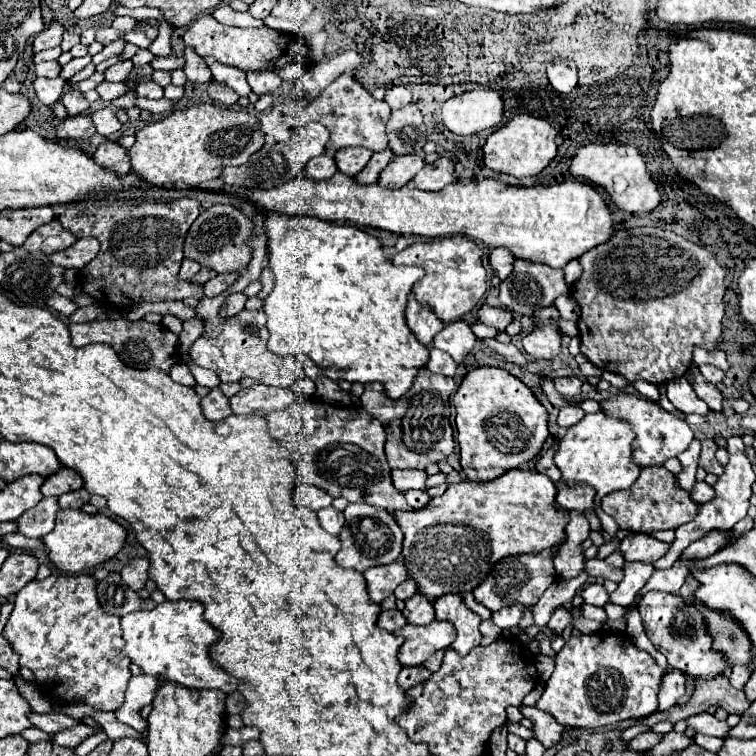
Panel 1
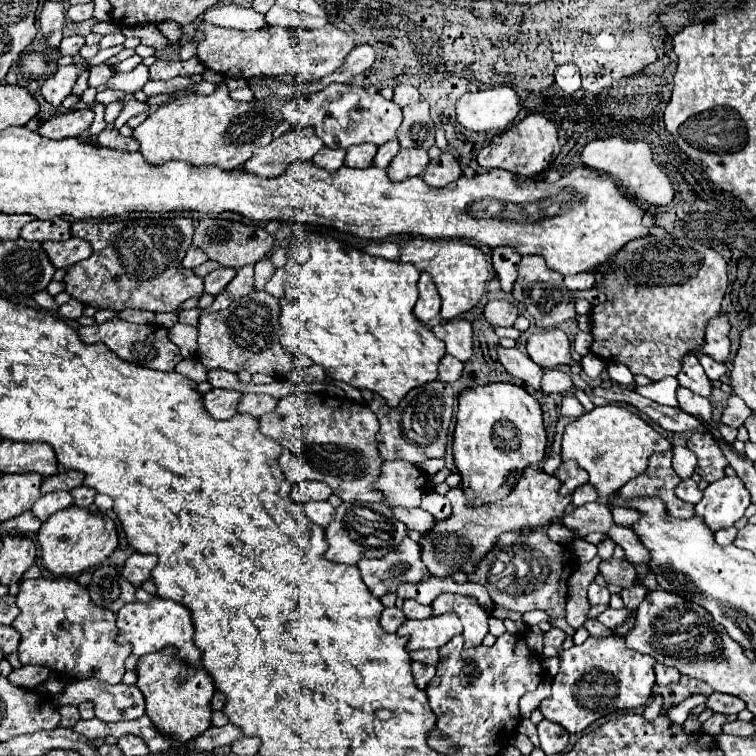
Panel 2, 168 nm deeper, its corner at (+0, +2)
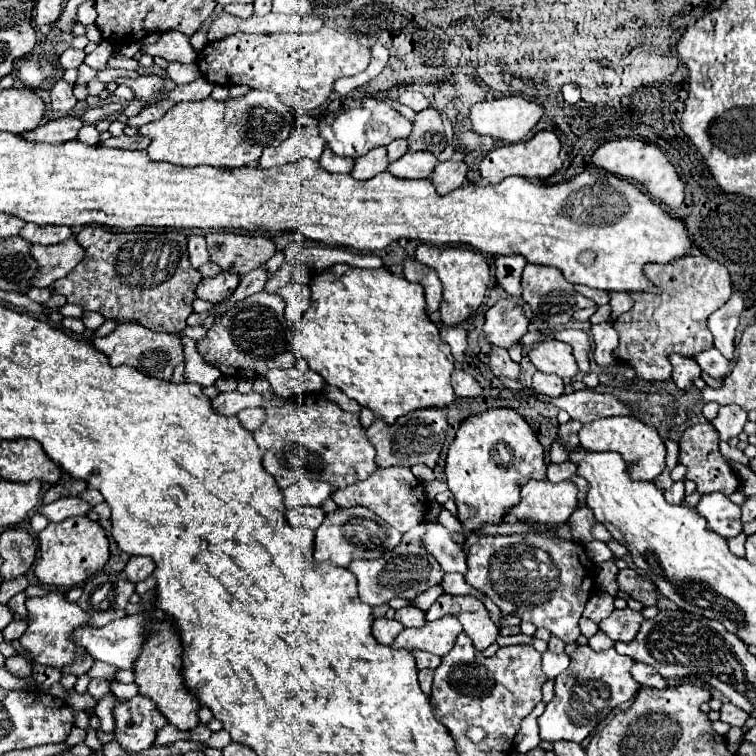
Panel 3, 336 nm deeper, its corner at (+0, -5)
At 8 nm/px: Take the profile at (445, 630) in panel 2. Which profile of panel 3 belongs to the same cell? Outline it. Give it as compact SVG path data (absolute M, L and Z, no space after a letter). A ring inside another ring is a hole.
M444 616L434 622L426 622L422 628L404 628L394 640L392 648L424 650L436 656L444 656L452 650L458 634L462 632L460 620L456 616Z

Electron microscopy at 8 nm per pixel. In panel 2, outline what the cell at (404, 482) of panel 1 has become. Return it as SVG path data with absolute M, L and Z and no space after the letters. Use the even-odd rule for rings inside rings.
M386 461L378 483L374 485L388 497L390 505L418 507L424 489L428 487L426 475L412 463Z

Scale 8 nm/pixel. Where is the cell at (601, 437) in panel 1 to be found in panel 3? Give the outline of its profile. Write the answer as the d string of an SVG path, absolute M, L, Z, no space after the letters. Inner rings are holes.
M614 416L614 418L602 418L590 424L584 424L582 430L578 432L580 436L580 446L592 452L606 452L606 450L614 450L620 452L628 462L636 462L630 466L630 474L632 478L642 478L642 480L654 480L656 476L662 474L666 462L666 448L664 442L660 438L660 434L656 432L654 426L648 426L644 422L640 422L636 416Z

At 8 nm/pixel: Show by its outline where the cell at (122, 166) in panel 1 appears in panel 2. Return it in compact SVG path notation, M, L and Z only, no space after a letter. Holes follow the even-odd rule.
M104 129L98 135L98 145L116 151L128 151L128 153L138 151L138 141L134 137L122 137L116 129Z

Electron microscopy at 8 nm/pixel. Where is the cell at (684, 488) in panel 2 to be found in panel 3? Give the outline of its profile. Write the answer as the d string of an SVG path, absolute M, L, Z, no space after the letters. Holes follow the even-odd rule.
M682 480L674 482L674 484L664 492L664 498L666 498L670 504L682 504L682 500L684 500L684 482L682 482Z

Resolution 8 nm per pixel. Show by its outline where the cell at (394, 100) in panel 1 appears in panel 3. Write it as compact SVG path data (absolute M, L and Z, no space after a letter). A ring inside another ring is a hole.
M404 92L404 94L400 94L400 104L412 108L414 112L420 112L420 110L424 110L424 108L430 106L428 98L422 96L420 92Z

